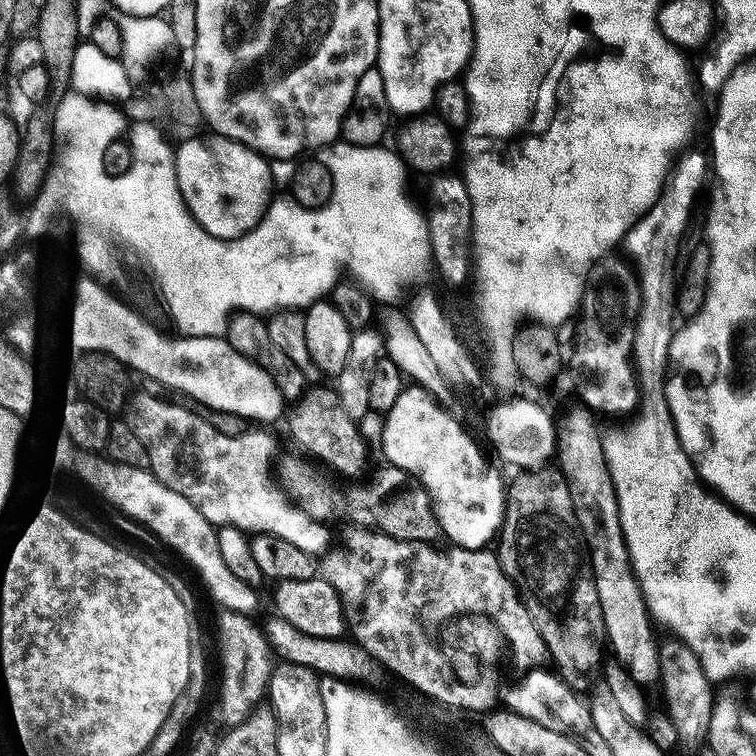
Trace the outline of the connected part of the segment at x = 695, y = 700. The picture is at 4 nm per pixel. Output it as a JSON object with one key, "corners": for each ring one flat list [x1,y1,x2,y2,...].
{"corners":[[668,638,659,645,660,679,659,687,664,687,664,700,668,703,667,715,676,728,676,739,681,745,696,748,708,738,710,714,714,703,713,681,706,678,700,659,681,640]]}

